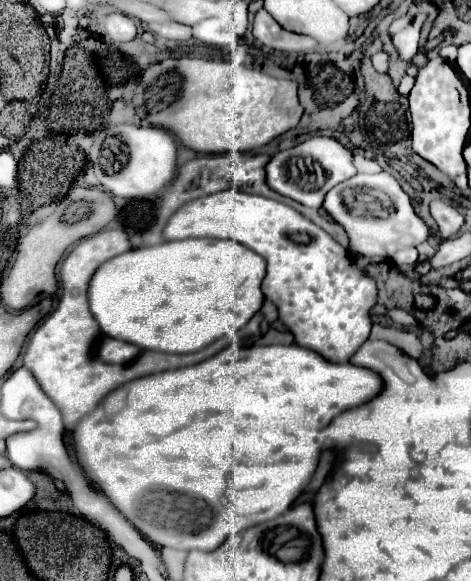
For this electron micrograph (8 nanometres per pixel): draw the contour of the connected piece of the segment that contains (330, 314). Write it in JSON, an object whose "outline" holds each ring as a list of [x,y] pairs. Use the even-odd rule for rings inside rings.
{"outline":[[[238,188],[222,190],[216,194],[200,196],[182,204],[168,220],[162,232],[164,240],[186,240],[186,238],[214,238],[214,240],[234,240],[266,260],[266,276],[262,292],[280,308],[280,320],[290,328],[298,346],[318,352],[328,362],[344,364],[350,356],[368,340],[372,320],[370,308],[376,304],[376,284],[360,268],[354,266],[346,248],[332,240],[322,228],[304,218],[294,208],[256,194],[240,192]]]}

